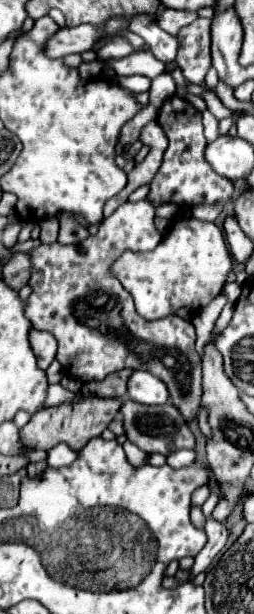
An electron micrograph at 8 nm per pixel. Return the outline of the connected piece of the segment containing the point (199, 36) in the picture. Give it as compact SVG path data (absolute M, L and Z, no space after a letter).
M197 18L193 24L181 28L181 32L177 34L179 38L179 68L183 70L183 76L191 82L191 84L201 84L207 70L211 68L211 20L207 18Z

